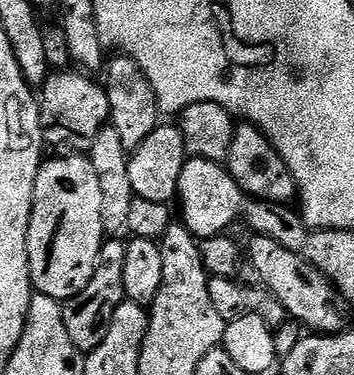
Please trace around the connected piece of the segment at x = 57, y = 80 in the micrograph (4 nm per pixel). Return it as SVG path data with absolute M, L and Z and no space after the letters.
M55 69L48 74L39 99L41 139L55 153L87 153L101 129L108 126L109 97L102 82L94 83L90 74L79 69Z

